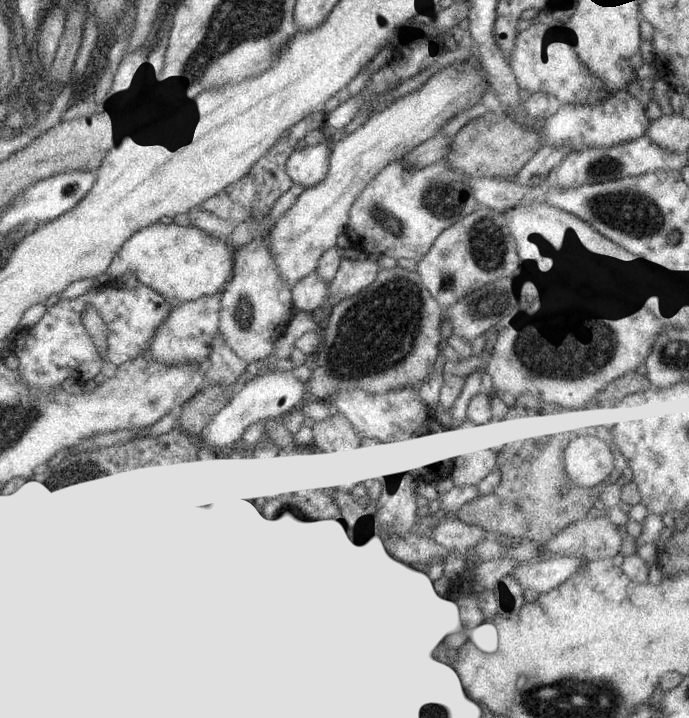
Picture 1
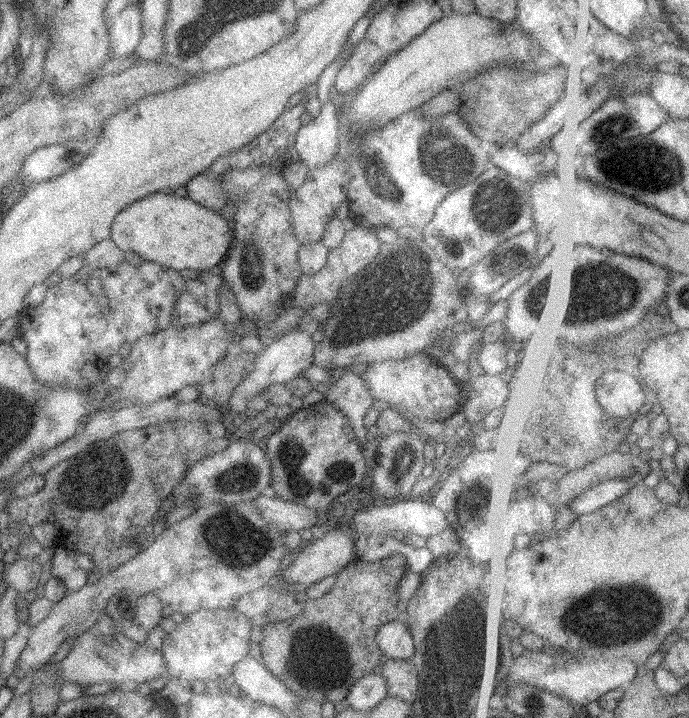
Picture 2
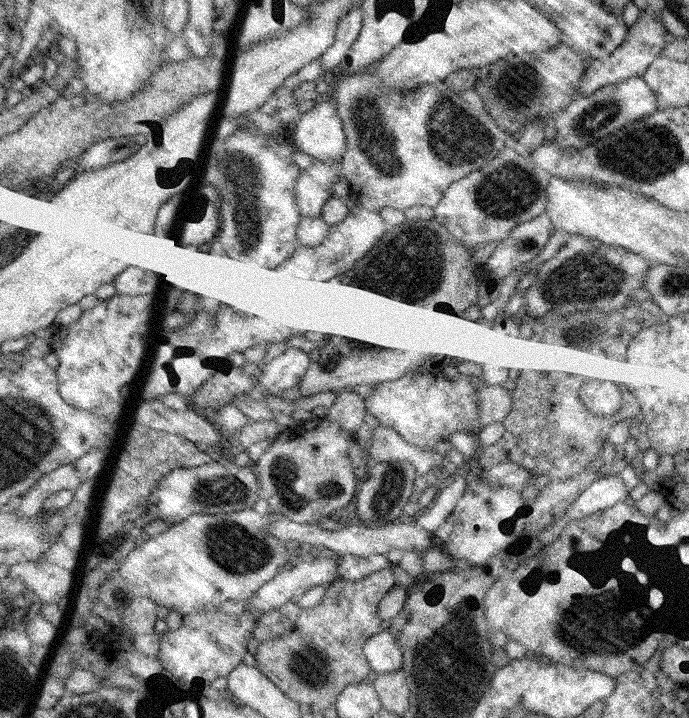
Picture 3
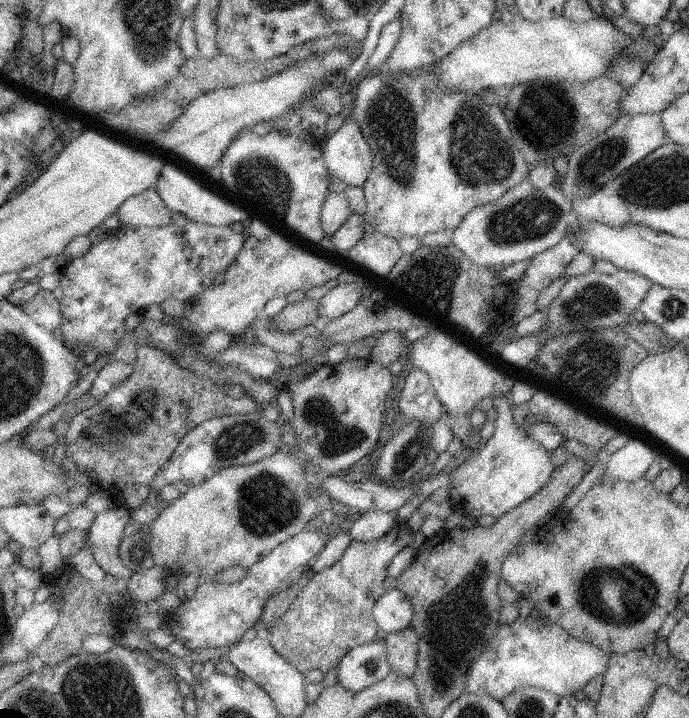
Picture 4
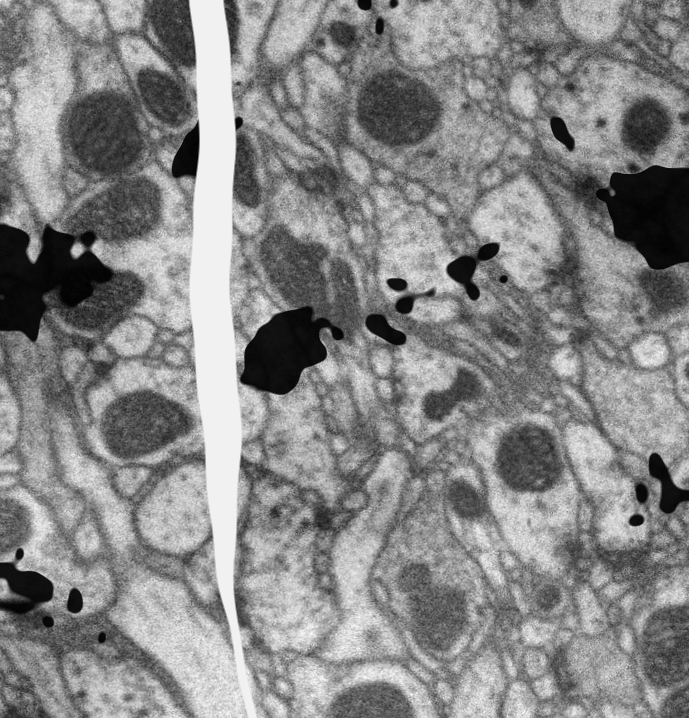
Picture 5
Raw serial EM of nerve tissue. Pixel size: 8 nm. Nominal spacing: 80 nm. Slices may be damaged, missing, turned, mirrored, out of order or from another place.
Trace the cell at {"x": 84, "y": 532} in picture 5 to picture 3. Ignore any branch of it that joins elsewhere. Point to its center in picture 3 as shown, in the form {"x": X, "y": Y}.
{"x": 109, "y": 152}

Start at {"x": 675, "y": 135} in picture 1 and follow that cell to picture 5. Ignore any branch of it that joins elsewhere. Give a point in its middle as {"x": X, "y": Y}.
{"x": 125, "y": 6}

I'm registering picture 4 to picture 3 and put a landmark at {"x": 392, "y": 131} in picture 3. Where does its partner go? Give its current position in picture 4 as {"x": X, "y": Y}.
{"x": 416, "y": 150}

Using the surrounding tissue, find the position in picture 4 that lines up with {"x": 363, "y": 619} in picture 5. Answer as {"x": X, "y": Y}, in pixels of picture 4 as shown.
{"x": 103, "y": 355}

